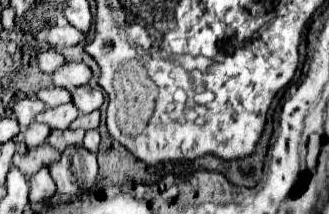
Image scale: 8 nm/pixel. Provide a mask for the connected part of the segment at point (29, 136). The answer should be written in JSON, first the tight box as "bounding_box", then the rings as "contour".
{"bounding_box":[23,123,51,147],"contour":[[[31,123],[25,131],[23,131],[23,141],[27,147],[35,147],[35,145],[41,145],[47,141],[47,133],[51,129],[43,123]]]}

